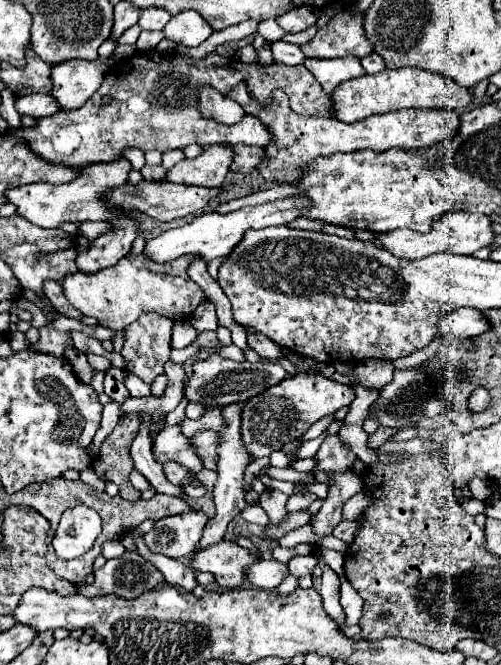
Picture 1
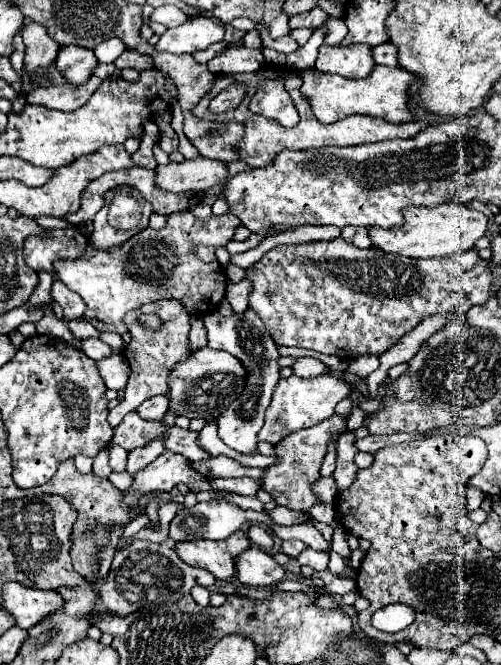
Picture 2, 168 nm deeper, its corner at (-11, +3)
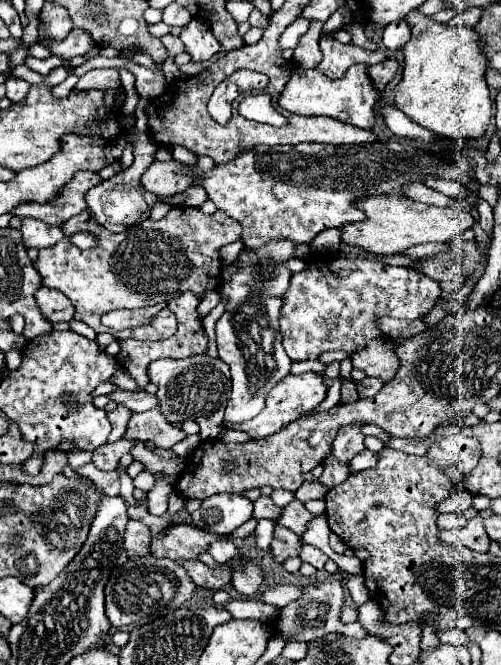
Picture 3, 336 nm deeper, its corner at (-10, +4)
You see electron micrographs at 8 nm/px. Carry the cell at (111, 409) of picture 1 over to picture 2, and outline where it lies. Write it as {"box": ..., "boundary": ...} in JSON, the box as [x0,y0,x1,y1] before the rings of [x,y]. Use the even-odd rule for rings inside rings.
{"box":[109,443,127,473],"boundary":[[[109,443],[109,447],[111,447],[111,453],[109,453],[111,471],[123,473],[125,471],[125,463],[127,463],[127,451],[123,447],[119,447],[119,445],[113,445],[113,443]]]}

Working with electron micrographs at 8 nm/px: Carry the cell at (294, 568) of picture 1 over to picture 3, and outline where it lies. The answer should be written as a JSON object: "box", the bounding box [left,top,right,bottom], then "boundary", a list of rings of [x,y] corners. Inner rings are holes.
{"box":[300,544,328,570],"boundary":[[[304,544],[302,550],[300,550],[300,560],[302,560],[302,562],[308,562],[308,564],[312,564],[312,566],[316,566],[318,570],[322,570],[324,564],[326,564],[326,560],[328,560],[328,556],[326,556],[322,550]]]}

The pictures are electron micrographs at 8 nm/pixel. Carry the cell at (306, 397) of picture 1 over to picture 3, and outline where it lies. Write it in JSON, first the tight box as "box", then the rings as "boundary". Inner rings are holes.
{"box":[228,372,328,438],"boundary":[[[306,372],[306,374],[300,374],[300,376],[288,374],[284,380],[280,380],[268,392],[266,408],[256,418],[252,418],[250,422],[242,422],[240,426],[228,426],[228,428],[236,428],[236,430],[242,430],[242,432],[248,432],[252,438],[272,436],[278,430],[282,430],[284,426],[288,426],[290,422],[294,422],[300,416],[304,416],[304,414],[312,412],[314,408],[318,408],[322,404],[322,400],[326,398],[326,392],[328,392],[328,384],[326,384],[324,376],[320,376],[320,374],[314,374],[314,372]]]}

